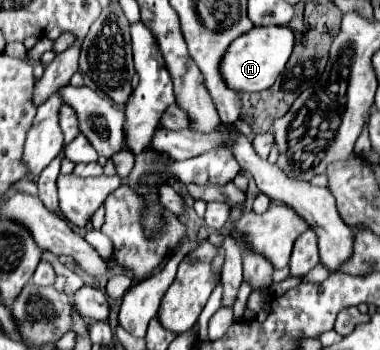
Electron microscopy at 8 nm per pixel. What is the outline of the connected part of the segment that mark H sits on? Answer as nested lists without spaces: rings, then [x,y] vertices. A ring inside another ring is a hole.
[[[277,25],[253,27],[245,35],[239,35],[239,39],[235,39],[231,43],[231,47],[227,47],[227,51],[223,53],[223,59],[219,61],[223,81],[227,81],[227,87],[231,87],[239,93],[269,89],[275,83],[275,79],[279,77],[279,73],[283,71],[287,59],[291,57],[293,39],[295,37],[289,27],[277,27]]]

